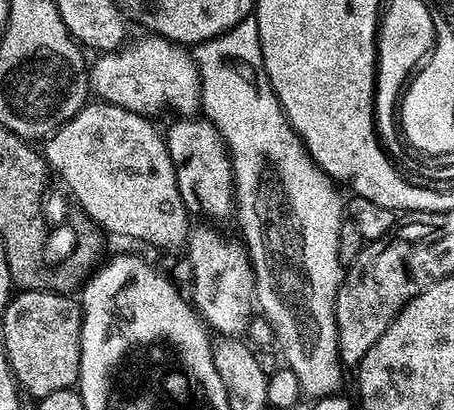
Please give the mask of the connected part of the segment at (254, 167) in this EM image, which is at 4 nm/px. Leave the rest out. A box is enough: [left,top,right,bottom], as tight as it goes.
[193,16,345,394]

